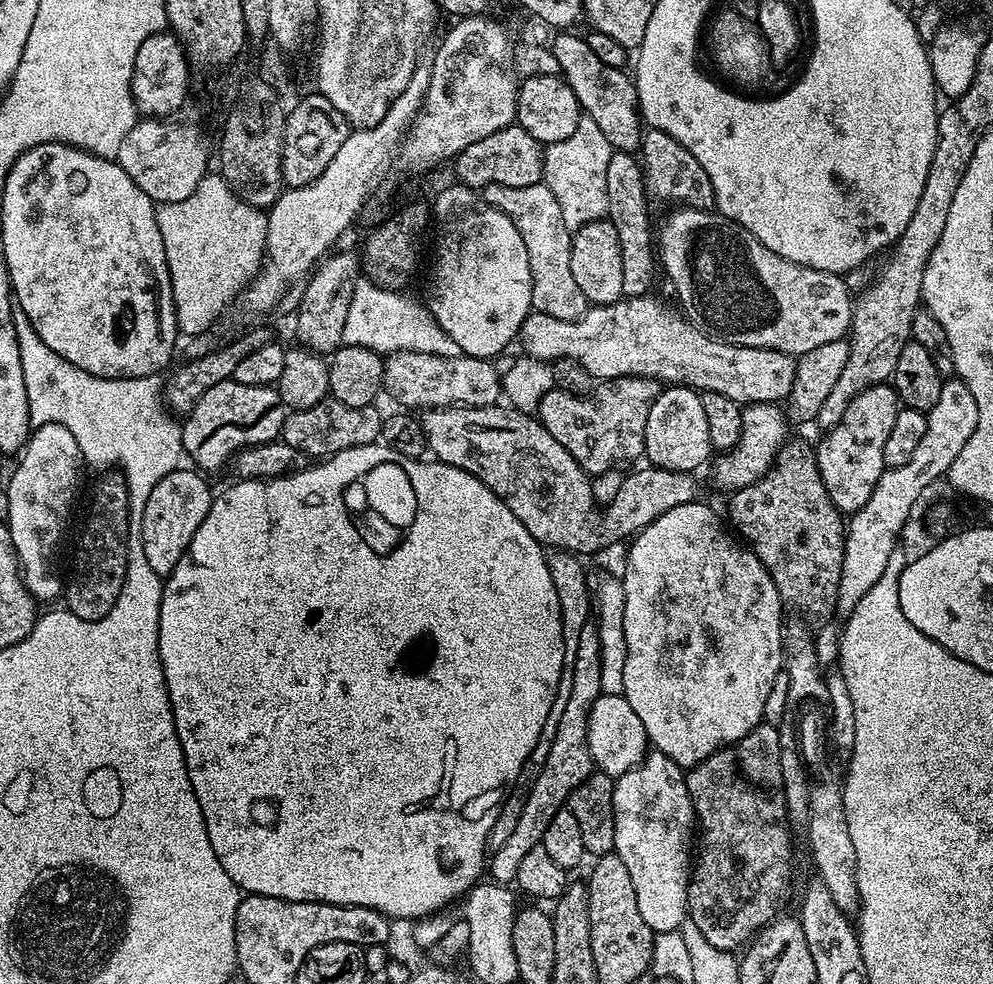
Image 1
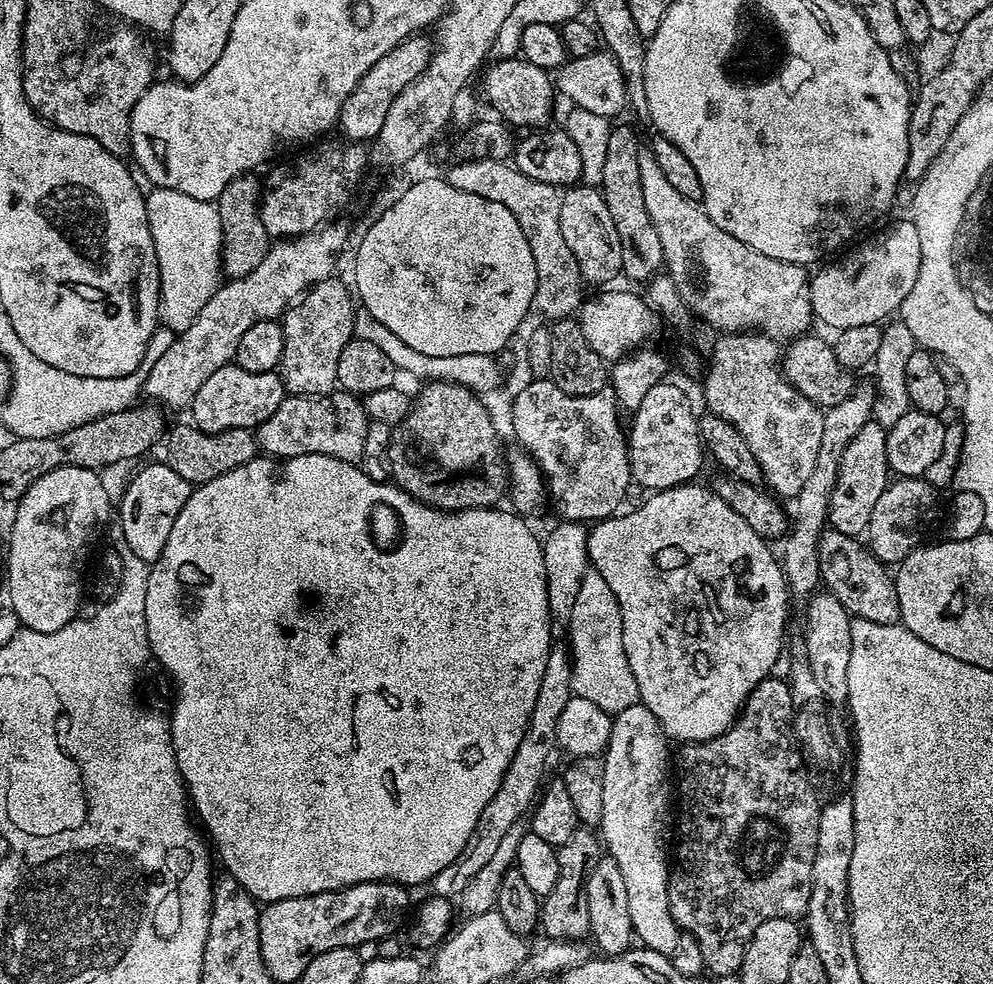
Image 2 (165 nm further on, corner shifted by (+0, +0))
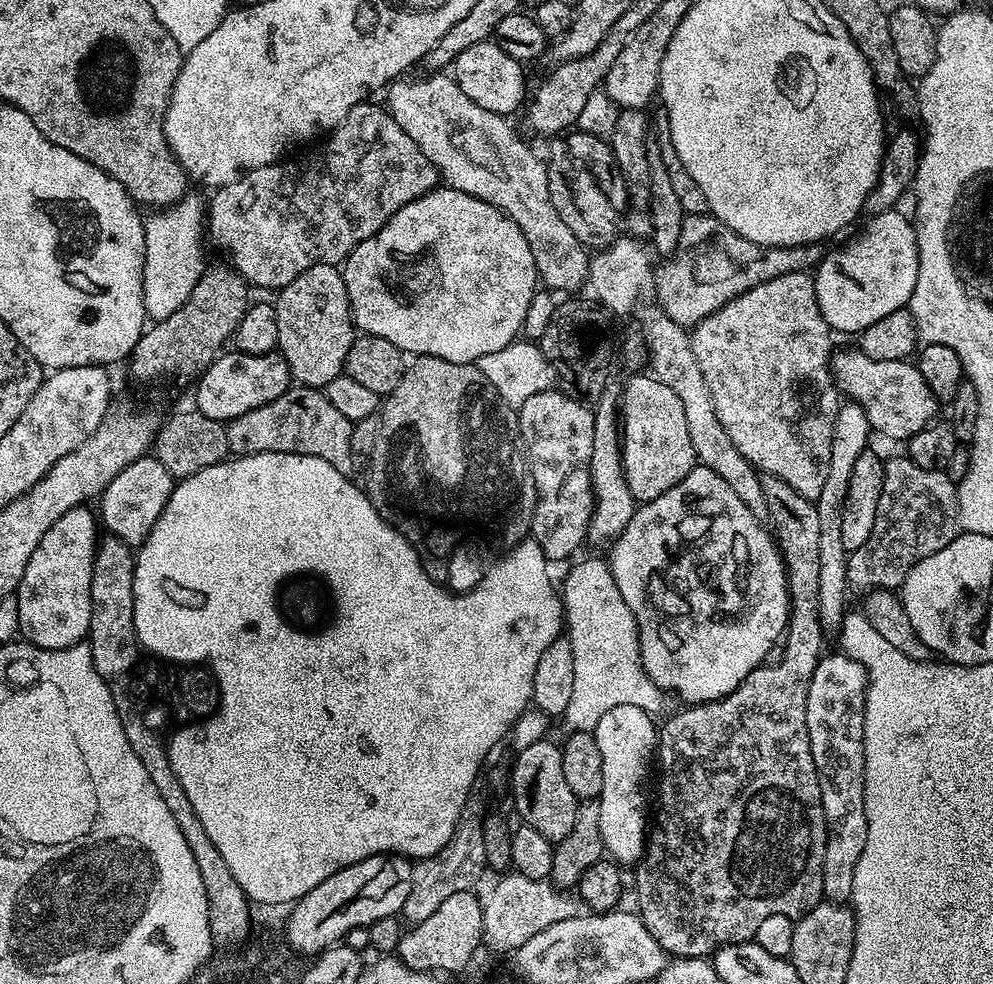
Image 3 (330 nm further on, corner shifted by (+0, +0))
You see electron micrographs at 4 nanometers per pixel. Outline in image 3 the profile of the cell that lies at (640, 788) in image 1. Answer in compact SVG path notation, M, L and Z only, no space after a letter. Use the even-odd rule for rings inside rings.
M614 706L614 710L606 710L606 714L602 714L602 718L598 722L598 726L594 729L594 735L598 742L598 750L602 753L602 790L598 797L598 803L600 806L600 829L602 830L602 842L604 843L605 853L615 863L621 866L635 865L637 861L643 857L646 847L646 831L644 832L644 783L648 780L648 767L653 767L654 753L658 748L658 724L649 713L638 710L638 706Z

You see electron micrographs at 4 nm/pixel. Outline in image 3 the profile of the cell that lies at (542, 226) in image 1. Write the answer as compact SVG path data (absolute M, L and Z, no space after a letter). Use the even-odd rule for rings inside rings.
M424 75L428 76L422 77L421 80L397 78L387 85L386 107L394 122L398 122L398 126L406 130L406 134L410 134L416 148L422 150L426 158L430 158L437 173L443 179L444 176L448 179L445 180L447 187L456 188L482 202L490 202L490 206L502 210L516 223L518 230L522 230L526 242L530 242L530 250L534 254L536 263L536 275L545 289L561 294L560 292L576 292L583 284L585 287L589 283L590 252L578 238L574 238L574 234L570 234L570 226L562 222L558 210L554 210L554 202L550 202L549 165L536 153L531 143L528 145L508 125L509 121L505 117L494 114L490 110L482 110L478 102L466 98L466 94L462 94L462 90L451 75Z

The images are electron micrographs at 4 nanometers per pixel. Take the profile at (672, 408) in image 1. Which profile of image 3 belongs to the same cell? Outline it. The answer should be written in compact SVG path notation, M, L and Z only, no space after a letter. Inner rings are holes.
M632 376L628 385L623 385L619 419L622 421L620 452L625 482L636 502L647 502L666 494L666 490L680 484L682 478L697 467L682 402L678 402L678 394L674 394L670 386L662 386L655 376Z

